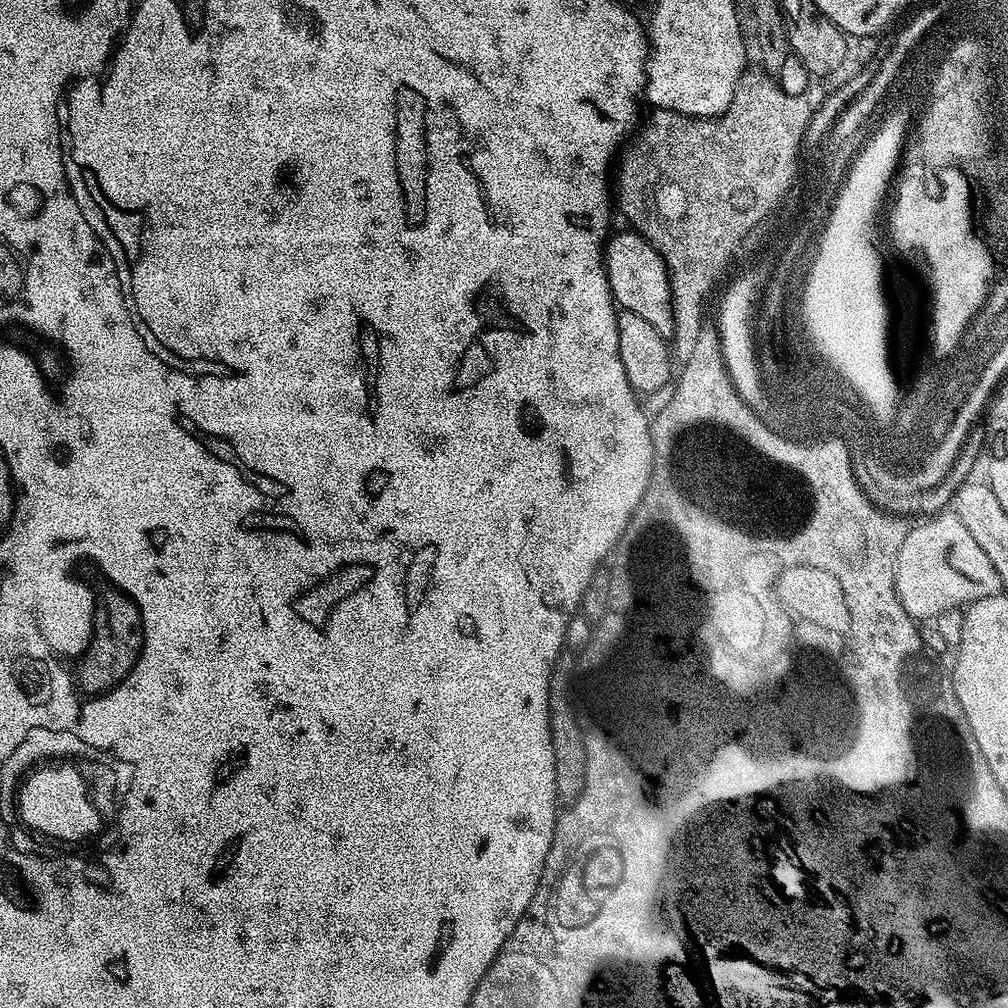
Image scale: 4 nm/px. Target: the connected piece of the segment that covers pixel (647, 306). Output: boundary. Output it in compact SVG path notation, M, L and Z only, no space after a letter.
M631 230L613 233L602 252L605 279L617 307L634 313L658 329L664 339L674 337L675 322L672 306L672 288L669 286L665 260L652 246Z

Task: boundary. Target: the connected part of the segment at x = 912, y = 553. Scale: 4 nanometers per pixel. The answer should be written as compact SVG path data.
M952 510L911 525L896 559L896 593L906 614L917 622L935 621L944 612L954 612L975 600L1001 595L997 570L973 535Z

